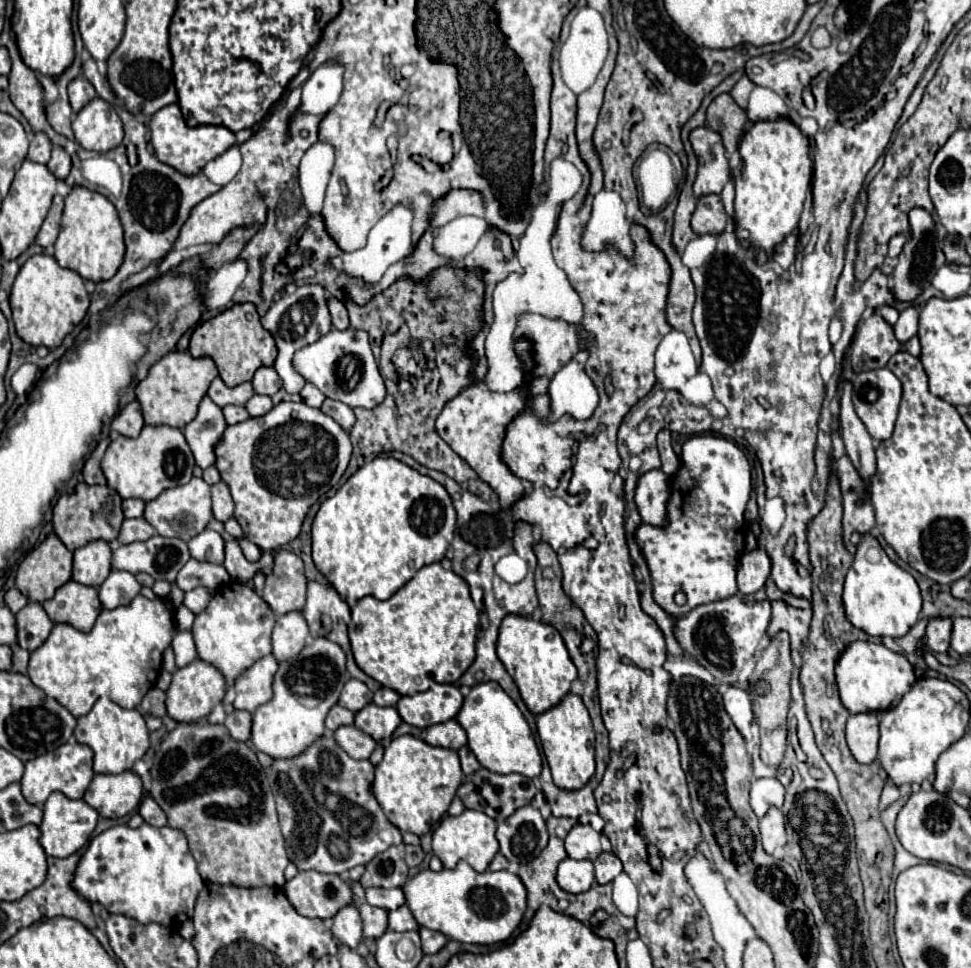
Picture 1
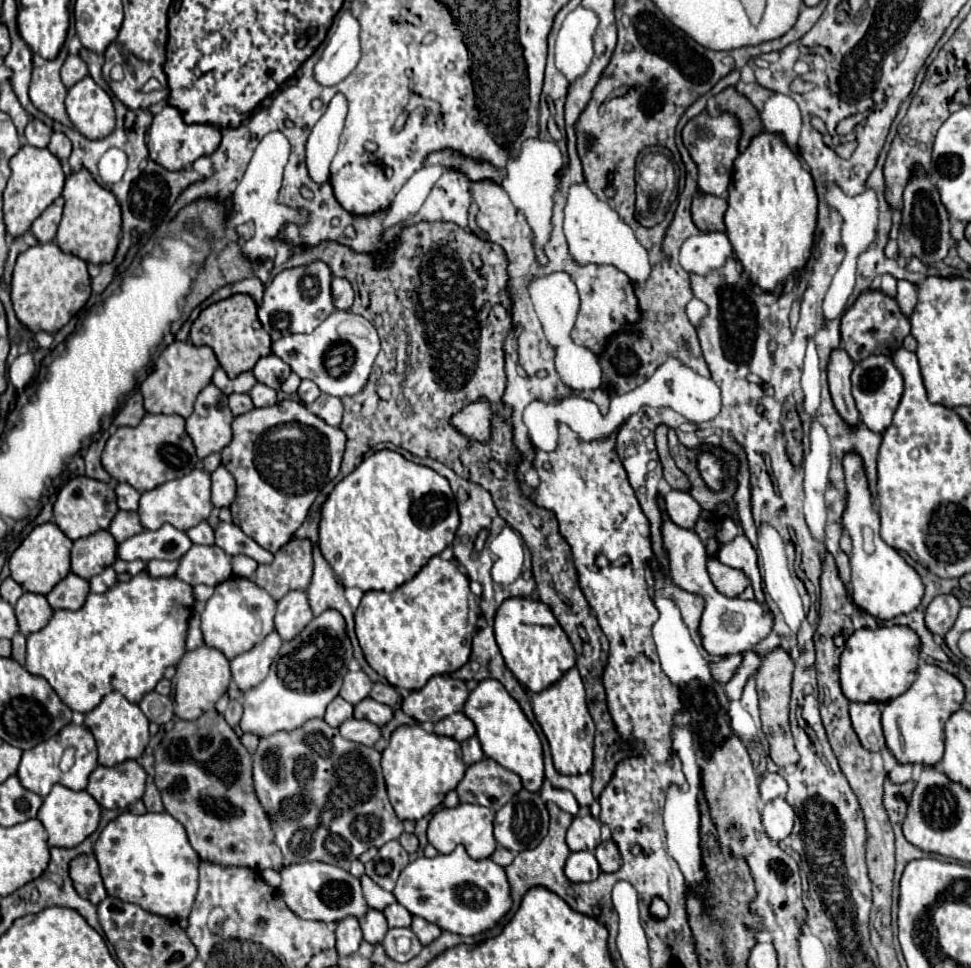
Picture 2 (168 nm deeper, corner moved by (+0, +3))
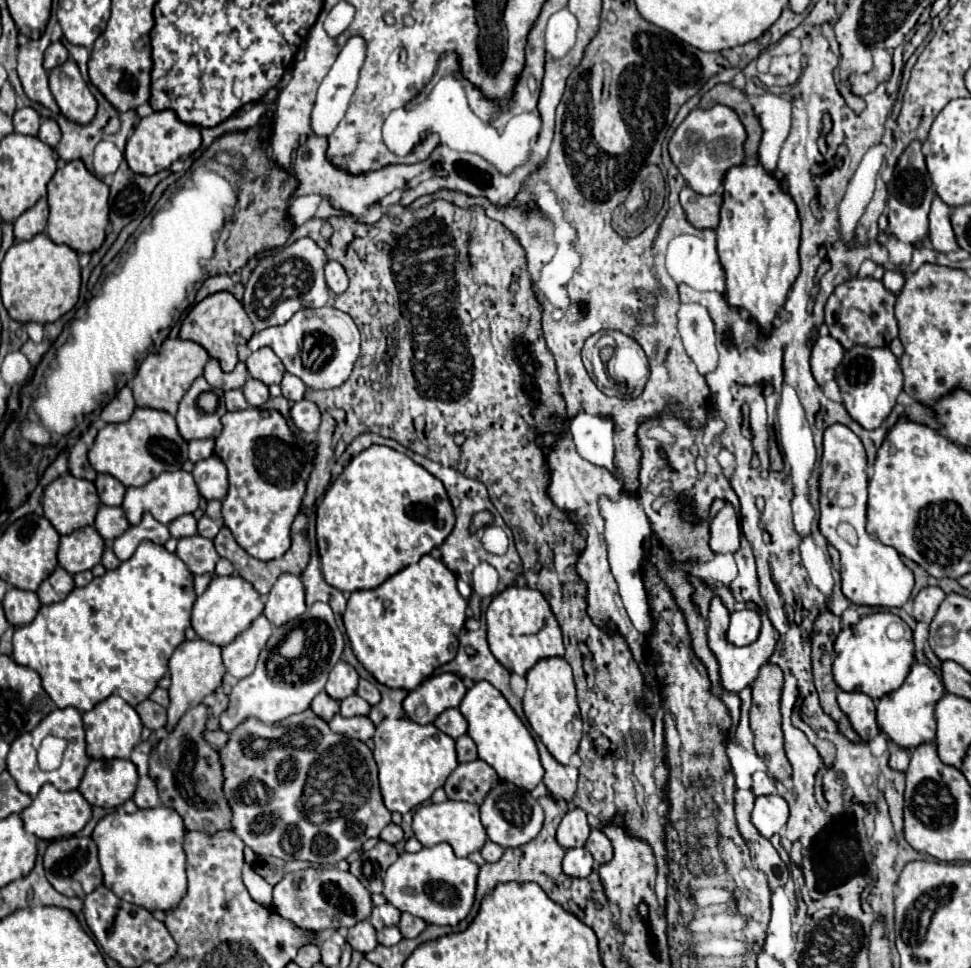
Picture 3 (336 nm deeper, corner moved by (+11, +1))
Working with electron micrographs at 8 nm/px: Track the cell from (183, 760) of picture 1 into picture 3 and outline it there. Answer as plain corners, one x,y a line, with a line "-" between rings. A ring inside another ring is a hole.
198,704
194,708
190,708
180,722
174,726
172,732
168,732
166,738
162,738
150,752
150,776
158,788
158,796
162,806
176,810
188,832
220,832
220,828
224,830
232,830
232,810
228,808
228,800
224,800
224,772
222,772
222,764
220,764
220,754
218,750
214,750
206,738
204,738
204,730
206,730
206,720
208,720
208,708
204,704

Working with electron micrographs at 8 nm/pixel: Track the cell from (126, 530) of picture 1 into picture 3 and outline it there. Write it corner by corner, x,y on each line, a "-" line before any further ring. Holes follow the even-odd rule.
102,506
102,508
98,510
96,530
100,532
100,536
102,536
104,540
114,540
114,538
122,536
128,528
130,528
130,524
128,524
122,508

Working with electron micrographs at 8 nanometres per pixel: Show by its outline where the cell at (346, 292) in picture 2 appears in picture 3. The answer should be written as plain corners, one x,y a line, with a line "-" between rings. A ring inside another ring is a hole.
330,260
326,264
326,284
328,284
330,292
336,294
336,296
344,294
346,288
348,288
348,276
346,276
344,268
334,260

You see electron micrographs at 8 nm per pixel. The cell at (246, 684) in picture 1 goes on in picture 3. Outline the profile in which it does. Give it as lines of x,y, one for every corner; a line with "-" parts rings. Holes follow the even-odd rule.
260,616
246,632
236,636
228,646
222,648
224,666
236,680
242,680
254,672
260,648
264,648
268,636
272,634
272,628
274,626
266,620
266,616

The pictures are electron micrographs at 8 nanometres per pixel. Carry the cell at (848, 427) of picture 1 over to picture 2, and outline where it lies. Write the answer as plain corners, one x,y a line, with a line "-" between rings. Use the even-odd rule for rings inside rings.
837,348
831,352
829,358
829,366
827,366
827,378
829,378
829,390
833,396
833,404
839,410
839,414
855,424
859,422
859,412
855,408
855,400
851,396
851,370
853,370
855,362
851,360
851,356

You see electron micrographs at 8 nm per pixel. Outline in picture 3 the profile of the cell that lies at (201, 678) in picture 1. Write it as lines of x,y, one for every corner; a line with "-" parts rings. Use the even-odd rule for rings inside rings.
200,638
182,642
170,658
170,680
172,680
172,684
168,688
170,706
168,706
168,724
166,724
166,728
172,730
188,708
194,708
208,694
212,694
222,684
224,672
226,670
224,670
218,646
214,646
206,640
200,640

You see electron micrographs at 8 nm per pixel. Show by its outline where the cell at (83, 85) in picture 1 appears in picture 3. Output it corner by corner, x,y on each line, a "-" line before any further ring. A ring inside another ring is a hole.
62,42
50,44
46,54
44,54
44,68
46,68
46,72
50,72
52,68
58,68
60,64
64,64
64,60
68,60
68,50
64,48
64,44

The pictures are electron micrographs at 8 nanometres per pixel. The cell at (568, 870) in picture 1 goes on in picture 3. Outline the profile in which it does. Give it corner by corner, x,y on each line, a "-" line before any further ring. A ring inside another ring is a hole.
572,848
566,852
562,870
570,878
588,878
594,868
594,860
586,848

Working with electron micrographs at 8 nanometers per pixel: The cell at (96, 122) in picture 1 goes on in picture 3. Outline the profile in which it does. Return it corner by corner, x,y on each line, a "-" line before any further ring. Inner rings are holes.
74,60
50,70
50,90
60,112
68,120
76,124
88,124
94,120
98,102
88,90
88,84
82,80

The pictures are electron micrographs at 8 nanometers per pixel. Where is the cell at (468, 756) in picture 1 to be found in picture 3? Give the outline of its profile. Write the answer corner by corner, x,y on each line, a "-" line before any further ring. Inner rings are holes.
464,734
456,740
456,754
458,754
458,762
470,762
470,760
478,758
476,744
468,734

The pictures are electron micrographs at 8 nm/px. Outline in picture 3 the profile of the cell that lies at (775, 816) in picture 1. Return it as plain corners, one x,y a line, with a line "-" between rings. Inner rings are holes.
770,794
756,798
756,806
752,810
752,824
764,838
772,838
780,832
788,822
788,804
782,796

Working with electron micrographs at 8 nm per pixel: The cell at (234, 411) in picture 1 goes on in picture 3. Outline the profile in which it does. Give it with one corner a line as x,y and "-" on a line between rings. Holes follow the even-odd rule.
228,390
228,392
226,392
226,408
228,408
230,412
248,408
248,402
246,402
242,390

